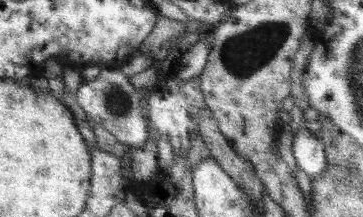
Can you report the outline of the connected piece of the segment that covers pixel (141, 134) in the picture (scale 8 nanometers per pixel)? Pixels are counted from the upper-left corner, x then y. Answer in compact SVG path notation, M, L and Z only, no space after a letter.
M102 67L95 79L83 79L77 87L77 103L83 113L101 125L125 146L140 148L146 143L147 124L141 113L141 95L135 91L131 80L120 68Z

